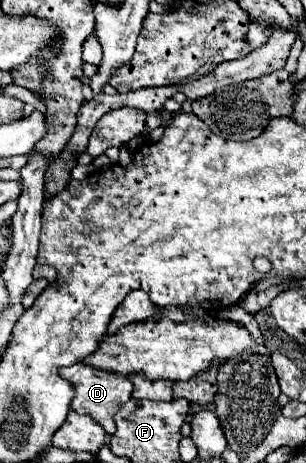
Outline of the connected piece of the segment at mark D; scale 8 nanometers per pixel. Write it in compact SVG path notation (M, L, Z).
M73 364L73 366L67 366L67 368L59 368L59 376L69 380L75 388L75 396L71 400L71 410L75 410L77 414L91 416L95 422L99 422L105 428L107 434L113 434L115 432L113 416L121 408L121 404L125 404L131 398L133 382L125 376L105 372L105 370L97 370L97 368L91 368L87 364Z

